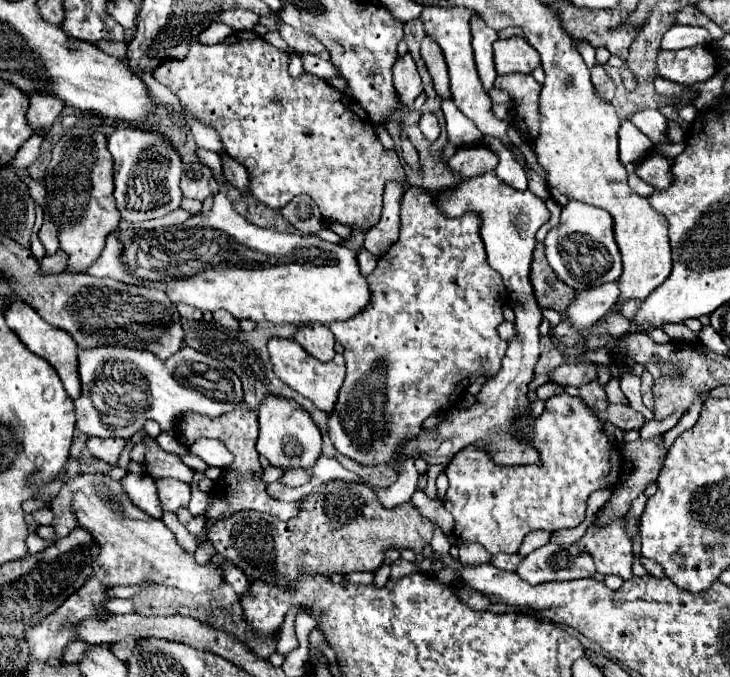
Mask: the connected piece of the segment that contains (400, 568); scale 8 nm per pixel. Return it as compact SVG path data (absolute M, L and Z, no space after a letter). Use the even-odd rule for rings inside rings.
M400 558L391 565L391 572L389 579L398 580L404 576L417 572L414 564Z

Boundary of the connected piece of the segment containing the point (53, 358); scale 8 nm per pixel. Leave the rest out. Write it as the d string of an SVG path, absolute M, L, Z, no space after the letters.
M15 300L15 302L9 304L5 318L7 318L7 324L11 326L11 330L15 330L17 336L21 336L21 342L31 352L43 356L57 370L67 394L71 398L79 398L79 394L81 394L81 380L79 380L79 370L77 370L77 350L79 350L79 346L75 344L75 340L71 336L67 336L65 330L49 326L31 306L23 304L21 300Z

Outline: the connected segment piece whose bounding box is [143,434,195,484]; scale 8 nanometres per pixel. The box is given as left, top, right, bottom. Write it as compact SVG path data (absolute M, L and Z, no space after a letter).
M143 434L143 442L147 446L147 452L145 452L145 466L147 466L147 472L153 476L153 478L165 478L165 476L171 476L171 478L177 478L177 480L183 480L187 484L193 484L195 480L195 472L185 466L181 462L179 456L171 454L171 452L165 452L153 438L149 438L147 434Z

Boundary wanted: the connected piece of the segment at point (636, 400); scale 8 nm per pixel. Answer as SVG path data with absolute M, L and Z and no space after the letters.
M624 374L620 379L620 388L629 401L629 405L636 411L640 412L647 420L653 420L652 410L647 410L643 405L641 397L641 379L632 374Z

